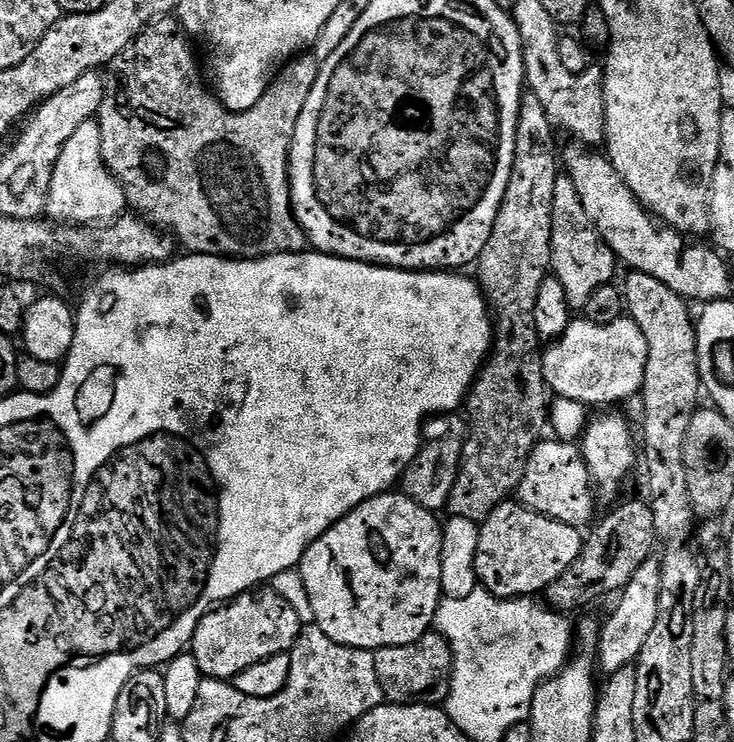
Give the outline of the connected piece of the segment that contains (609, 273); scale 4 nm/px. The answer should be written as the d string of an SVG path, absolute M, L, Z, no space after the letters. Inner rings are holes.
M557 175L554 182L554 206L552 207L552 267L551 275L562 282L562 290L566 290L566 302L573 310L582 310L586 301L598 286L606 286L617 278L616 256L606 246L606 242L594 230L594 222L586 218L586 209L578 202L578 194L568 181L567 175Z

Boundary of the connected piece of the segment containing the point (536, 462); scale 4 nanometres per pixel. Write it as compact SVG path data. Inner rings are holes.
M544 438L529 454L514 496L524 508L534 510L546 518L554 518L558 522L566 522L566 526L584 530L593 523L592 515L596 512L592 492L594 493L592 475L588 472L581 449L572 442Z

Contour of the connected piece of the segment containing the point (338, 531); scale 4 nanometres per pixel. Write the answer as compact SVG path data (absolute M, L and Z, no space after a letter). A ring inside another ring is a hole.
M389 490L370 498L359 504L350 514L342 517L326 534L322 534L304 552L300 560L298 570L302 574L302 582L306 582L306 594L310 597L310 606L314 609L315 627L326 634L326 638L334 638L342 646L351 648L367 648L375 650L378 648L393 648L394 646L406 646L418 638L422 638L436 623L436 611L442 599L440 587L442 586L442 524L437 513L426 510L396 490Z

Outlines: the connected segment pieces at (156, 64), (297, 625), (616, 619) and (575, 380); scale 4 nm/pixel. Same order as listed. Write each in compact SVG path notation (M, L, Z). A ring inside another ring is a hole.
M161 18L147 24L131 46L124 51L123 57L115 61L114 68L120 71L120 97L117 100L106 98L98 113L100 126L100 156L113 176L124 185L124 193L128 199L128 208L154 228L171 234L189 253L198 256L222 256L233 260L258 260L262 256L277 256L287 252L303 252L309 247L308 235L300 228L296 216L292 213L292 191L288 185L288 155L294 138L294 130L298 126L298 118L302 114L302 106L306 106L306 98L310 98L310 90L314 90L314 82L318 82L321 61L315 55L301 54L288 61L279 74L272 79L271 86L258 98L254 106L245 112L232 112L210 91L205 77L202 75L202 64L196 61L192 53L194 44L186 35L179 23L172 18Z
M257 586L207 612L198 622L192 635L190 655L198 662L201 677L214 680L231 681L233 676L242 674L246 666L254 666L254 662L262 662L262 658L274 658L274 654L291 653L300 636L301 622L298 614L270 586Z
M648 559L638 566L634 578L619 593L620 601L616 609L603 621L600 629L600 645L596 648L595 659L601 673L611 674L635 665L642 654L642 646L646 646L646 638L654 626L654 618L658 610L658 590L660 589L660 565L655 559Z
M583 318L573 319L562 335L543 349L544 381L559 399L573 400L585 406L616 404L639 393L644 386L648 361L646 336L631 318L609 324L595 324Z

